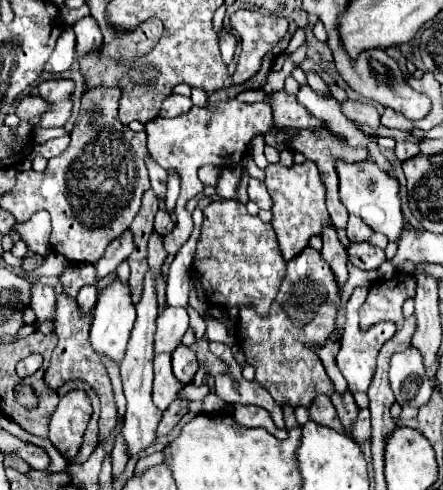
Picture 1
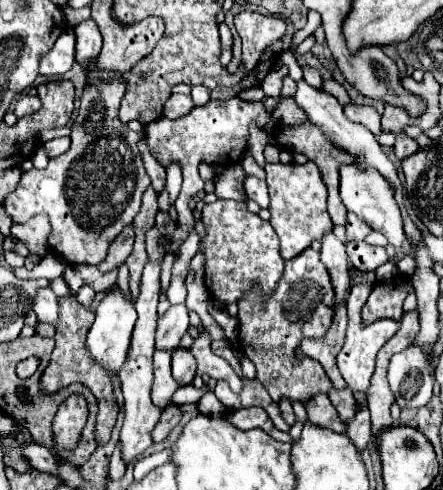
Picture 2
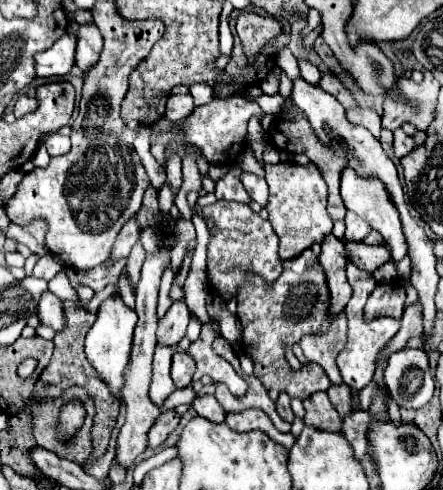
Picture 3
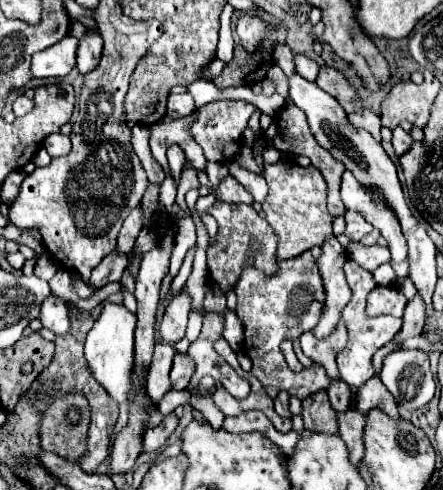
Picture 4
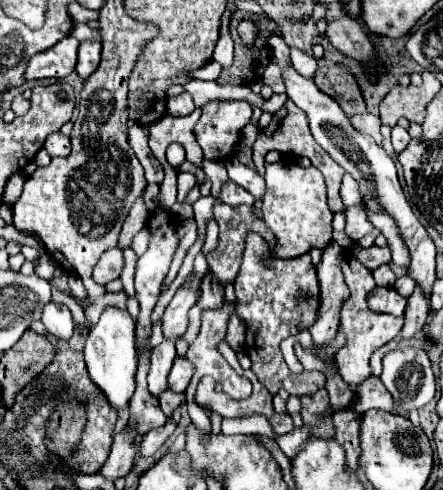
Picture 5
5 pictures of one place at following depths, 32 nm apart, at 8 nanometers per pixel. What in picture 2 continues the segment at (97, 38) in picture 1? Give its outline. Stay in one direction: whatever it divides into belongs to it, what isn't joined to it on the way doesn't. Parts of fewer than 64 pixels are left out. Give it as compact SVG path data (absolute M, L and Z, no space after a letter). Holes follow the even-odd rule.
M84 20L74 26L76 32L76 60L78 64L84 64L88 60L98 58L102 48L102 34L94 20Z

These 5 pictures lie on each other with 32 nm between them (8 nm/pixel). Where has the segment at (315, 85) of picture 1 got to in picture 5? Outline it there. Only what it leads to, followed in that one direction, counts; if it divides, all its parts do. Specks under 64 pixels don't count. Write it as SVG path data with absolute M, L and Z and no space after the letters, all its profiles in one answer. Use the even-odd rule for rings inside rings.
M292 48L292 52L290 52L290 56L292 56L292 64L294 64L294 70L298 72L298 74L302 74L304 78L314 78L314 74L316 74L316 60L312 58L312 56L308 56L306 52L302 52L302 50L298 50L298 48Z

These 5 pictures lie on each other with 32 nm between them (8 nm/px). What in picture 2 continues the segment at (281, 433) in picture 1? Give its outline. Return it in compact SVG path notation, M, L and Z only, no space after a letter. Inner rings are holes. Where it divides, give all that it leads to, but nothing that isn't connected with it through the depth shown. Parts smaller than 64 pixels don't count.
M242 408L242 410L234 410L230 412L230 422L240 428L240 430L252 430L252 428L262 428L266 430L268 434L272 434L276 440L280 442L288 442L292 440L288 432L280 432L274 428L270 416L262 410L262 408Z

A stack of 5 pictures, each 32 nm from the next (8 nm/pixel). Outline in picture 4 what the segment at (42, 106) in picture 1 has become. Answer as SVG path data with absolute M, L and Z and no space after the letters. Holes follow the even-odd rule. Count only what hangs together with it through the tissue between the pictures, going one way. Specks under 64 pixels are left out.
M20 94L16 100L14 100L14 104L12 104L14 108L14 114L16 116L24 116L24 114L28 114L32 108L34 108L34 100L30 100L28 96L24 96L24 94Z

